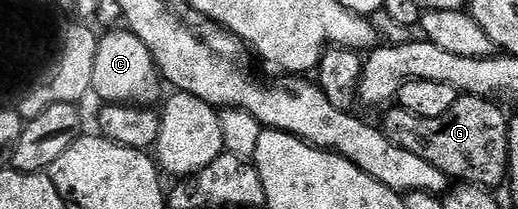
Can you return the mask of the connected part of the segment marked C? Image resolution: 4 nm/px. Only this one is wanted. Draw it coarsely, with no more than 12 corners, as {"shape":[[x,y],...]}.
{"shape":[[129,29],[98,40],[92,92],[156,106],[163,78]]}

